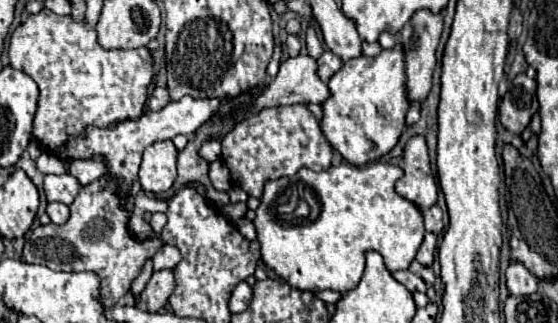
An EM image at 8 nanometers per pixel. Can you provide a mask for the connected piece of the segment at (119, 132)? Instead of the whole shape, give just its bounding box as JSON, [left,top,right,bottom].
[58,95,220,185]

